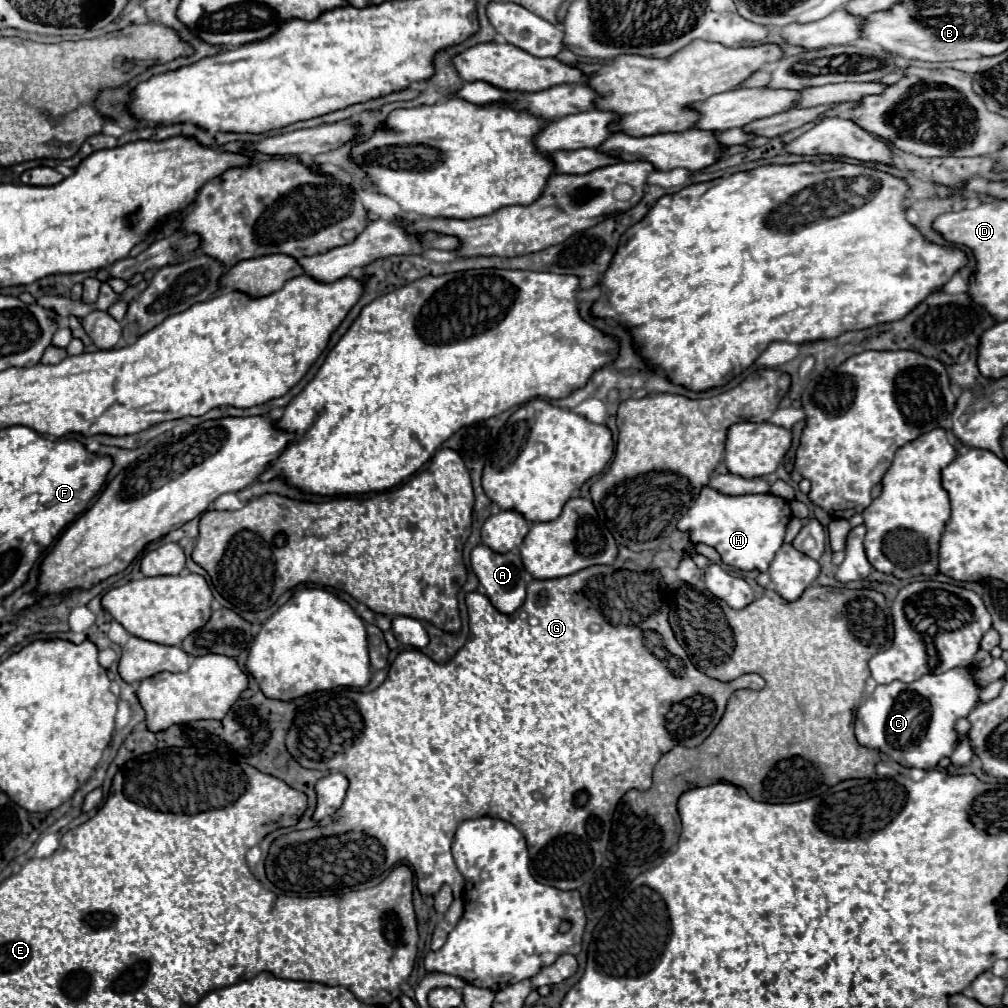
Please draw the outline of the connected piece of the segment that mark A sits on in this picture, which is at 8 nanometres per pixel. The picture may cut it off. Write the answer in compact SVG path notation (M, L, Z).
M481 544L471 552L471 568L477 574L481 586L485 588L487 598L501 614L513 614L517 608L521 608L521 604L525 602L525 588L533 578L523 568L523 562L517 550L507 552L507 554L497 554L491 548Z

